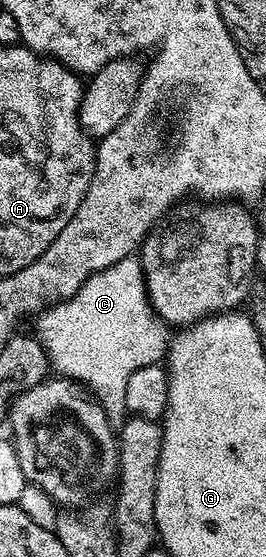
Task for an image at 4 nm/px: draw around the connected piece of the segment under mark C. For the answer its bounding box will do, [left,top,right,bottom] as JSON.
[37,258,169,422]

